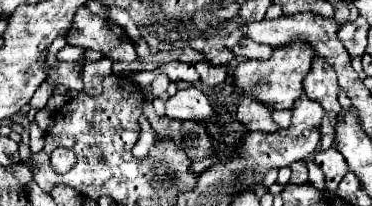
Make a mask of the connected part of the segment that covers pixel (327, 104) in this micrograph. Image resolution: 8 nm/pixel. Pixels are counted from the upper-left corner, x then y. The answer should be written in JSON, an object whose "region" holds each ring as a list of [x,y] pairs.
{"region":[[[316,57],[312,61],[312,69],[304,79],[304,93],[308,99],[318,101],[324,111],[338,113],[342,107],[338,103],[338,83],[336,83],[336,71],[326,63],[324,57]]]}

